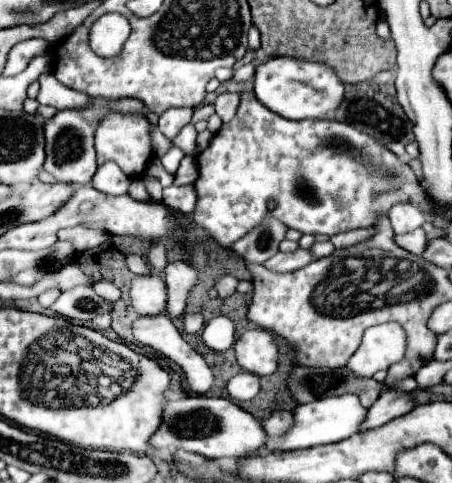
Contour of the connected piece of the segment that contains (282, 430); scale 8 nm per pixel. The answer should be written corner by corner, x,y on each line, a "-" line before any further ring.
274,411
268,419
262,421
262,425
270,437
286,435
290,431
292,423
294,423
294,419
292,419
290,411

